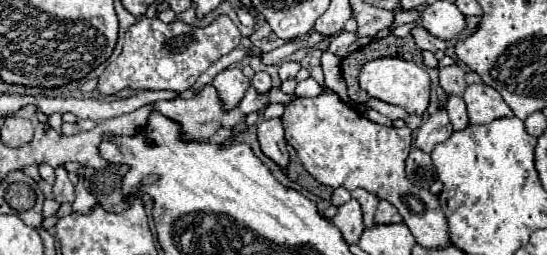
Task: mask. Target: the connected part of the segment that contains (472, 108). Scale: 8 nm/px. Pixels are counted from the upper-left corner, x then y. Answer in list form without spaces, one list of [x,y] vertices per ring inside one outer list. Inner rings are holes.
[[[470,84],[464,92],[470,124],[488,124],[496,118],[512,116],[510,106],[504,102],[500,92],[486,84]]]

